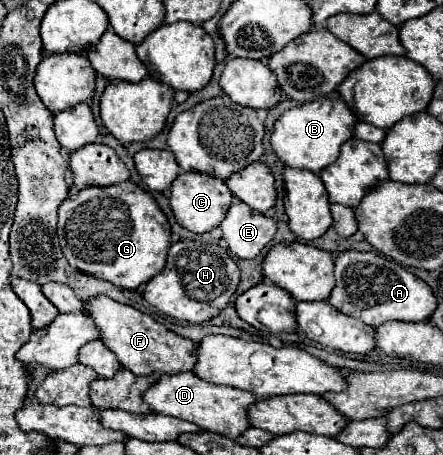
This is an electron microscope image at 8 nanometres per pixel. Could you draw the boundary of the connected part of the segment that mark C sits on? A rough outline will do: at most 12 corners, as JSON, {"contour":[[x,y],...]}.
{"contour":[[201,172],[171,184],[175,220],[195,234],[223,222],[227,184]]}

